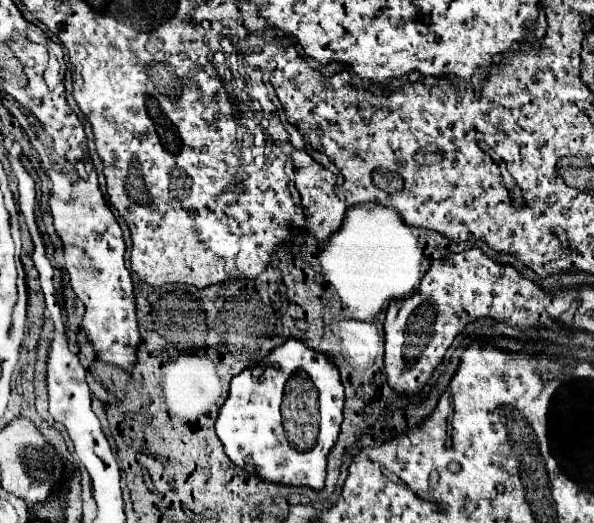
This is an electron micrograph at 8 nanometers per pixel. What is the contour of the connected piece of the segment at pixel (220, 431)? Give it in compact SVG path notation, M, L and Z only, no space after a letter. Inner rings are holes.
M287 339L283 345L269 351L269 355L259 365L251 365L231 379L229 397L219 411L215 429L225 447L225 453L235 465L257 473L265 481L323 489L325 467L327 467L325 457L335 445L335 439L339 435L339 427L343 421L343 403L345 403L345 389L335 361L329 355L307 347L307 343L301 339ZM295 371L303 371L311 377L311 381L319 391L319 403L321 403L317 443L307 451L299 451L289 443L279 413L281 389Z

